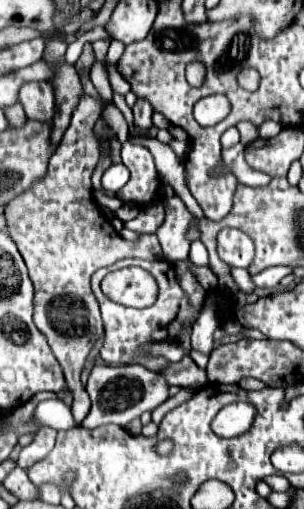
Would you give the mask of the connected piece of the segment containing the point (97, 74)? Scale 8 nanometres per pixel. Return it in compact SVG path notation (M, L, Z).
M98 62L94 64L94 68L92 68L92 72L90 72L90 80L92 80L92 84L96 86L100 98L102 98L106 104L110 104L110 102L112 102L112 88L110 88L110 82L108 82L108 76L106 76L106 70L104 70L102 64L98 64Z

